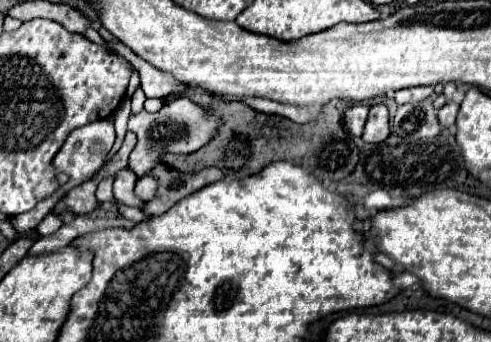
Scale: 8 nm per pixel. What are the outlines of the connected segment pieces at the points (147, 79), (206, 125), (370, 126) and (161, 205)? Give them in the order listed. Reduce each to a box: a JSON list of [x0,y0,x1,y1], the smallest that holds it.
[[106,42,190,98],[128,96,222,180],[362,104,390,144],[144,164,224,216]]

